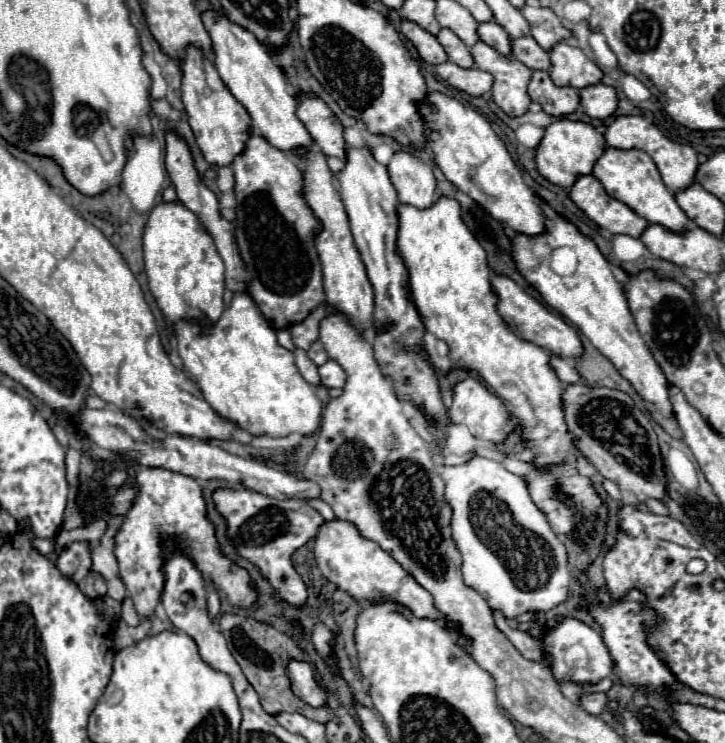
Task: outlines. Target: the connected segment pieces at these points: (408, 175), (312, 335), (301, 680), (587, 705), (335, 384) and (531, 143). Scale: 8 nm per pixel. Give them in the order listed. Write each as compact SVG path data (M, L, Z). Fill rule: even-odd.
M396 152L388 164L390 180L398 192L400 204L410 204L420 210L434 204L436 178L432 168L410 152Z
M318 306L304 322L300 322L298 326L292 326L290 328L290 334L292 334L292 340L298 348L302 350L308 350L310 344L318 338L318 328L320 328L320 322L322 318L326 316L326 306Z
M290 662L288 678L292 680L292 690L304 702L312 706L322 706L326 702L326 692L314 682L314 666L310 662Z
M590 692L590 694L584 694L580 696L578 704L588 712L588 714L600 714L604 708L606 708L606 694L600 694L600 692Z
M328 360L326 364L322 364L318 368L318 372L320 372L320 380L326 388L342 388L346 382L346 372L334 360Z
M522 124L518 130L516 130L516 140L520 144L524 144L526 148L536 148L538 142L542 140L542 128L534 126L534 124Z

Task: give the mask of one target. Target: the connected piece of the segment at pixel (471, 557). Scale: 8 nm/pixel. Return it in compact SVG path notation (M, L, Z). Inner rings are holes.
M476 456L462 466L444 466L442 480L446 484L446 502L454 510L450 528L464 558L462 574L466 586L474 588L492 610L502 612L506 618L516 618L524 612L544 612L566 600L570 584L566 548L532 502L522 476L508 472L494 460Z

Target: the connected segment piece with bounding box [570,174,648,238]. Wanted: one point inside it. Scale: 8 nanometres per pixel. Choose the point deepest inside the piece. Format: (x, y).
(588, 194)

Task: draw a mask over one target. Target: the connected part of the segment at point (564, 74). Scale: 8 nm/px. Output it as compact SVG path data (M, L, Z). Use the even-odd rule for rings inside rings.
M558 42L550 48L550 78L558 86L572 86L572 88L586 88L602 80L600 68L576 46L566 42Z

